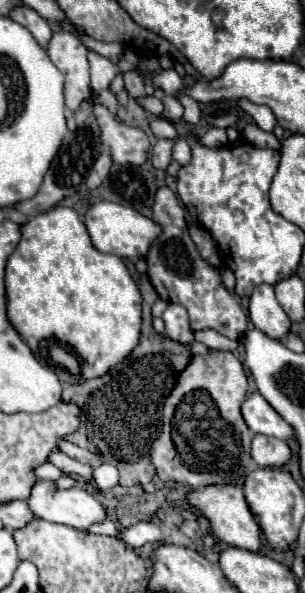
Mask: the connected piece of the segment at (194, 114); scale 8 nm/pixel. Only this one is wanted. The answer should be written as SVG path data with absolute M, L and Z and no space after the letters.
M177 92L177 96L175 96L175 98L181 102L181 106L183 106L183 110L185 110L183 120L185 120L185 122L189 122L189 124L197 124L197 122L199 122L199 118L201 118L199 104L197 104L193 98L189 98L185 92Z

